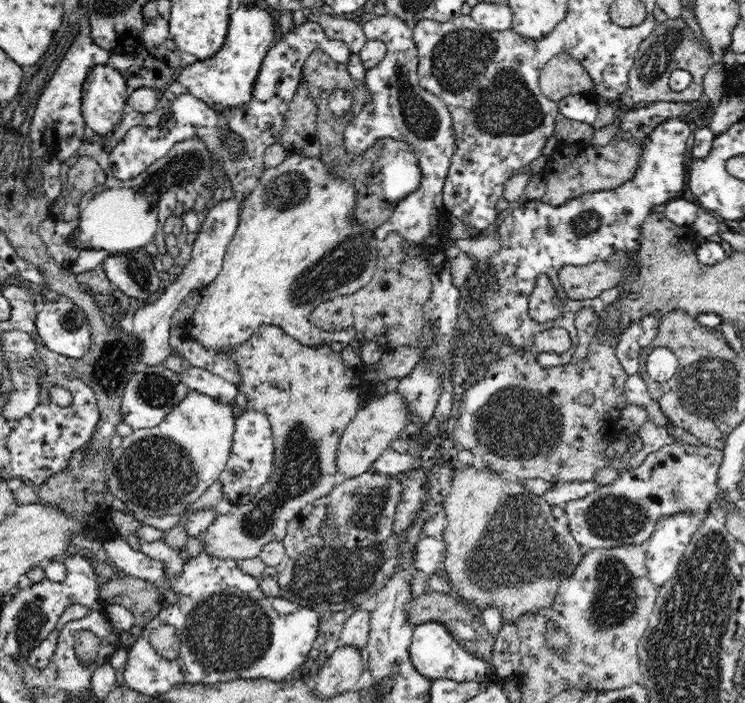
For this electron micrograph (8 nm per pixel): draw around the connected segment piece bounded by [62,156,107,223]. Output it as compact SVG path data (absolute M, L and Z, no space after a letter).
M81 156L67 172L66 203L63 210L66 222L76 223L80 218L79 203L83 195L97 184L103 184L107 176L90 156Z

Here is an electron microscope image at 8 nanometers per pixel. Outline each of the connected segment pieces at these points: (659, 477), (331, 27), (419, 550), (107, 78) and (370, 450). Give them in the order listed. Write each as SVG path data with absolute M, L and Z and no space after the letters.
M677 441L664 445L660 450L648 454L642 464L629 466L610 484L598 485L597 490L585 498L566 503L563 509L568 514L572 536L584 549L646 544L660 519L684 511L699 513L709 510L719 494L718 468L722 464L722 458L721 449L708 445L682 444Z
M324 10L314 17L324 30L326 37L345 42L353 55L357 55L366 44L362 21L355 17L345 17Z
M421 536L416 542L414 567L426 574L441 570L446 558L446 542L440 536Z
M100 64L94 66L88 72L86 82L82 84L81 111L85 126L91 136L107 137L120 124L122 117L128 110L127 98L130 94L125 76L122 75L111 64Z
M393 391L383 396L374 397L372 401L359 409L340 438L336 452L336 472L339 479L354 478L369 470L371 464L388 450L390 443L409 434L411 431L410 411L404 397Z

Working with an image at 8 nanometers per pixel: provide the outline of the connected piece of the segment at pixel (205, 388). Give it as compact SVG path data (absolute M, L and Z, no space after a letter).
M190 367L184 372L178 372L178 378L190 390L198 390L206 396L217 398L222 404L231 404L232 398L236 398L239 392L237 385L204 368Z

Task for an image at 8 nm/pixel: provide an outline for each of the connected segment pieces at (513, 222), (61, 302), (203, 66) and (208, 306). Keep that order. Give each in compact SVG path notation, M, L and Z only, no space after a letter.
M679 117L669 118L666 122L658 124L648 136L642 138L644 150L642 150L642 156L638 160L636 174L634 174L631 181L624 182L618 188L584 193L582 196L572 197L556 207L542 202L542 199L527 199L516 210L508 212L508 216L498 226L498 233L501 237L501 250L485 263L488 272L491 272L491 274L495 272L495 276L492 278L495 278L496 283L487 287L486 293L482 293L486 297L486 304L484 304L483 308L485 318L489 321L489 325L487 325L488 321L484 320L483 330L489 336L495 336L495 339L504 340L515 350L530 348L532 342L534 342L533 338L543 331L543 327L525 315L527 314L527 300L534 292L534 288L536 288L536 278L539 275L546 276L552 282L553 288L560 297L560 302L564 303L564 314L557 317L549 325L565 328L571 336L573 348L570 348L564 354L538 353L534 358L538 364L546 368L548 366L564 366L566 363L570 363L572 356L576 352L575 347L578 345L578 335L576 334L576 327L574 327L576 313L581 308L590 307L596 311L596 314L599 314L618 299L618 296L621 295L621 288L610 288L595 298L575 301L565 294L564 288L560 285L559 271L562 266L566 265L578 266L598 261L606 262L617 253L628 251L628 253L636 255L639 252L643 242L641 227L646 218L650 213L656 209L661 209L668 201L674 199L676 194L684 188L684 182L686 182L686 164L684 164L684 160L686 160L686 141L691 130L691 125L686 121L682 121Z
M65 296L47 301L35 320L38 334L52 352L76 360L91 345L91 328L85 312Z
M240 5L230 14L228 35L222 48L208 60L197 60L182 69L175 80L162 91L162 100L158 112L169 110L170 102L181 94L188 93L202 100L210 108L218 112L226 108L236 108L248 104L252 100L252 90L256 78L262 68L264 57L274 40L274 19L272 15L260 7Z
M291 154L284 160L284 162L276 165L272 168L266 168L256 184L256 188L252 188L248 194L243 195L242 199L240 223L234 237L228 244L226 255L223 261L223 267L218 274L218 277L205 288L202 289L200 302L196 306L196 310L187 322L184 328L184 333L188 337L198 341L198 344L202 345L205 350L214 351L219 353L220 350L228 352L228 350L234 350L235 346L247 341L253 334L263 325L274 325L280 327L285 334L295 338L299 343L318 347L324 346L324 342L338 341L344 345L350 345L356 334L355 329L344 329L341 331L324 331L318 330L317 327L311 324L309 321L309 314L316 308L316 306L322 304L326 300L330 300L340 295L352 295L358 290L361 290L364 286L368 285L372 278L375 276L375 270L377 265L377 255L380 250L380 244L376 242L375 235L372 231L365 230L361 224L353 221L353 213L356 207L356 190L352 186L352 182L348 179L342 179L338 177L336 173L332 173L326 163L320 159L320 156L305 157L299 154Z

